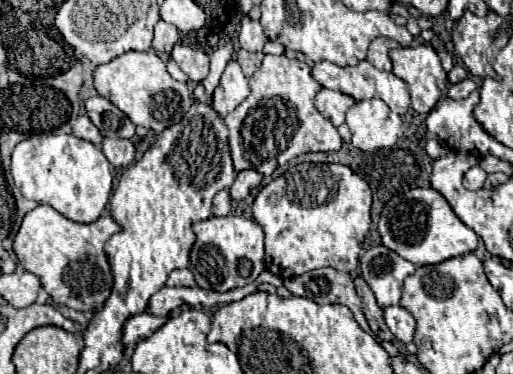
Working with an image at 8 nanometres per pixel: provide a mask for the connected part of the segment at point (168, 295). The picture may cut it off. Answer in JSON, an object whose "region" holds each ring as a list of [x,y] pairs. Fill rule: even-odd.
{"region":[[[267,269],[264,270],[258,278],[244,287],[238,287],[225,293],[219,293],[214,290],[204,290],[196,288],[174,288],[174,286],[164,286],[160,288],[148,304],[148,312],[156,316],[168,316],[174,310],[182,306],[203,306],[212,307],[224,305],[230,302],[239,301],[245,296],[255,292],[262,283],[268,283],[276,288],[283,286],[283,279],[280,276],[272,274]]]}

